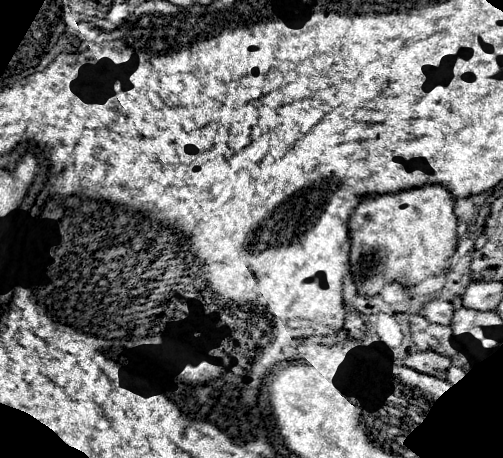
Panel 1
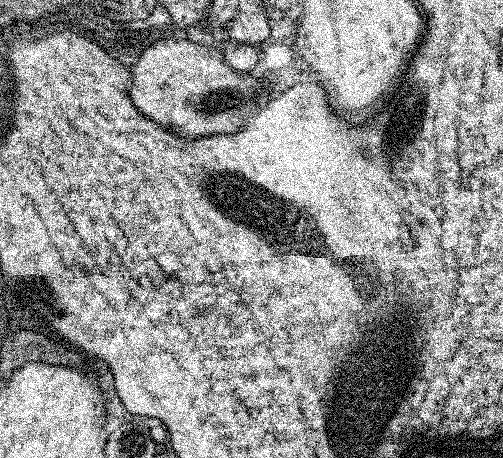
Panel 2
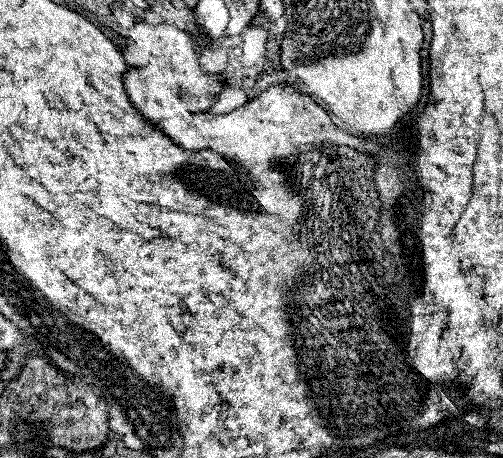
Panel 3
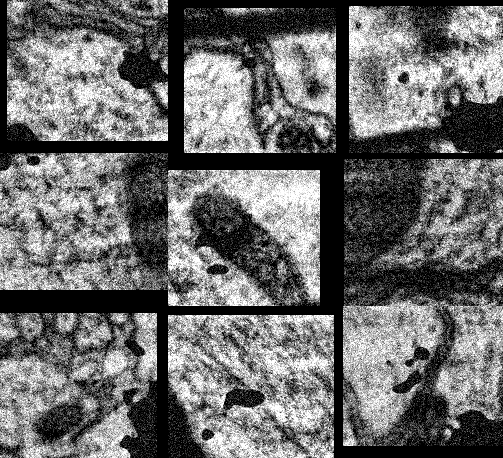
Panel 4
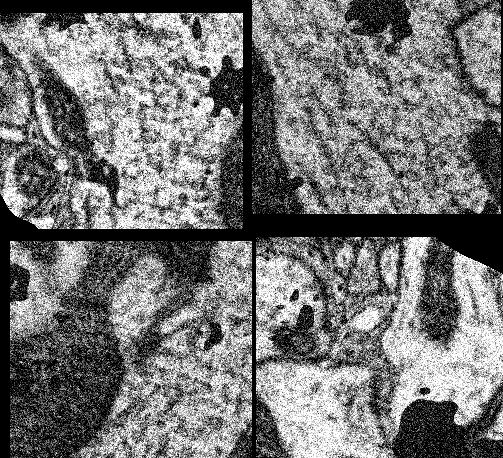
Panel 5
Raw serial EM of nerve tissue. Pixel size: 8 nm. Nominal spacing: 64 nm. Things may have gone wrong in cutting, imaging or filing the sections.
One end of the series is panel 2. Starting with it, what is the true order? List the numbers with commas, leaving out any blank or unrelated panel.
2, 4, 5, 1, 3

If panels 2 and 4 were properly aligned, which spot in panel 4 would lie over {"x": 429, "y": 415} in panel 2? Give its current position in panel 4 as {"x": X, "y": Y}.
{"x": 422, "y": 254}

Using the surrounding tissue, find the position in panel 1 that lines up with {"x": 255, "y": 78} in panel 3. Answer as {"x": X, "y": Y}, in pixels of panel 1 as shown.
{"x": 356, "y": 306}

